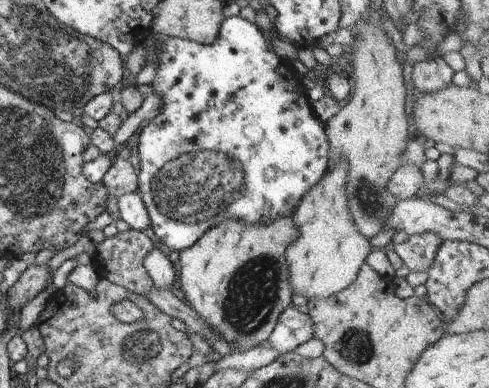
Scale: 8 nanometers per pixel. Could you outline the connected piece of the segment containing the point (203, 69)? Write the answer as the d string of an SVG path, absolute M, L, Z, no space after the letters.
M239 16L224 18L219 28L218 38L212 44L203 45L188 39L181 39L178 37L164 38L162 45L158 50L156 72L152 82L150 83L151 93L154 96L159 96L159 99L162 101L162 108L150 122L147 122L147 126L138 132L139 140L137 140L137 158L139 159L139 174L136 175L138 181L137 192L140 194L142 209L148 213L149 227L153 230L153 234L157 237L157 240L161 242L159 247L162 247L163 244L163 249L166 248L167 251L176 250L179 253L180 251L190 248L199 238L201 238L201 236L203 236L203 234L208 229L219 225L226 219L239 221L245 225L257 225L258 223L265 223L266 221L278 220L280 217L285 217L288 213L291 213L295 210L295 207L297 206L297 203L300 201L300 199L320 180L321 176L325 174L328 162L328 143L324 134L324 126L315 117L315 114L311 110L310 104L304 96L304 87L302 84L303 78L301 77L302 76L299 76L299 74L293 70L290 62L287 62L285 59L281 59L274 52L274 49L272 48L272 40L269 37L266 37L263 31L261 31L253 22L249 22L249 20L243 20L243 18L240 18Z

